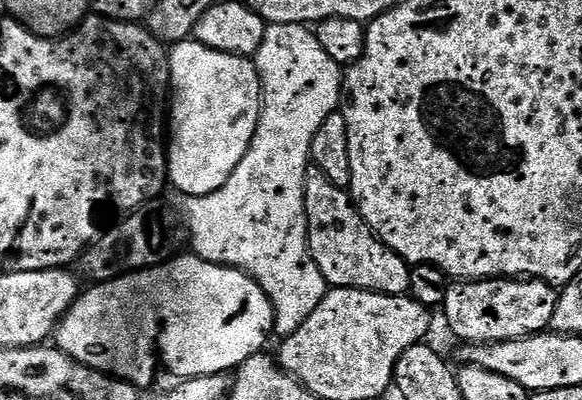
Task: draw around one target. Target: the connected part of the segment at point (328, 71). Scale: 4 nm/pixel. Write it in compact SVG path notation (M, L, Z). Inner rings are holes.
M302 23L270 24L265 41L261 41L259 50L253 56L253 62L263 85L263 108L249 153L245 153L241 165L237 165L221 189L208 195L193 195L186 200L187 204L183 207L187 214L185 231L191 234L190 250L194 254L210 263L235 267L259 282L275 310L275 335L286 337L309 321L309 313L321 305L329 290L321 269L317 269L317 261L313 261L307 240L305 181L311 163L313 137L317 137L317 129L325 125L325 117L340 110L344 72L340 64L335 63L333 57L329 57L329 53L321 47L314 30Z

